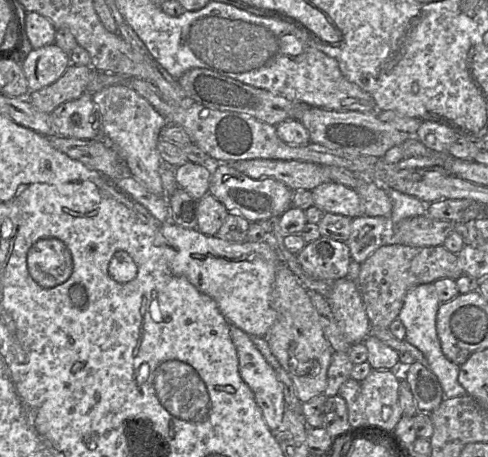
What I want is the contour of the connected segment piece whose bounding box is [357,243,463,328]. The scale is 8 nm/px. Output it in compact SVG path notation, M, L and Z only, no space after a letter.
M384 243L360 265L357 285L362 295L372 327L389 328L398 318L407 292L421 284L434 283L442 278L456 280L463 274L458 256L444 245L411 247Z

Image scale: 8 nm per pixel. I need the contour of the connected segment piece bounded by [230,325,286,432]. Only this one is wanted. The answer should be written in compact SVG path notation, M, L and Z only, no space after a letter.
M230 325L230 335L238 355L240 376L254 393L266 424L274 432L286 410L282 385L250 335L235 325Z

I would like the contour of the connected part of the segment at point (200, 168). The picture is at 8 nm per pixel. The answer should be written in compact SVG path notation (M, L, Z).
M185 161L175 167L175 179L179 188L196 200L209 193L212 168L210 164L197 164Z

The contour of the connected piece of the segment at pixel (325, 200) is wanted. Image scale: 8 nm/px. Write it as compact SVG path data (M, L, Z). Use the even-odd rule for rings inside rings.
M326 182L312 190L314 205L324 213L353 219L363 215L363 208L356 189L337 182Z

